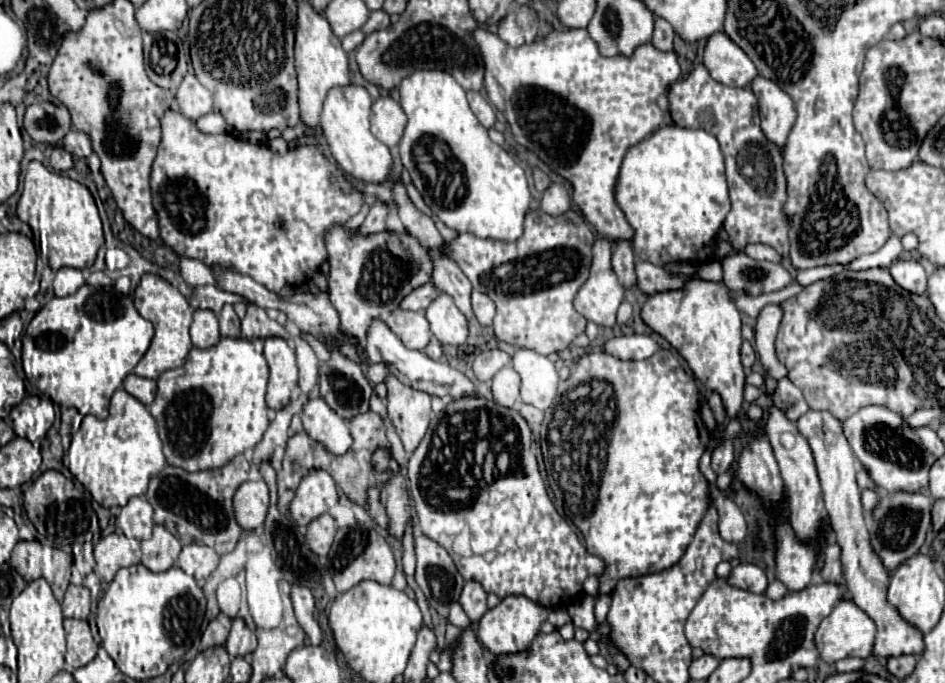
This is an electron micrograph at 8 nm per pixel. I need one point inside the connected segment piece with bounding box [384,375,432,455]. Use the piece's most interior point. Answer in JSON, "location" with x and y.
{"location":[409,409]}

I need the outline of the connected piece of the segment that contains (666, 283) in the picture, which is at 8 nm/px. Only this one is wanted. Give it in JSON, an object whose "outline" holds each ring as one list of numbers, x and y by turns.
{"outline":[[646,261,636,263,636,273,638,273,638,289,642,289,646,295,668,291,668,289,680,289,688,279,688,277,668,275,664,267,656,267]]}

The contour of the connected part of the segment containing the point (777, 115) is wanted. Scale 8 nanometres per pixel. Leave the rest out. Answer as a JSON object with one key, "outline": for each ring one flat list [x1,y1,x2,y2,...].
{"outline":[[760,75,750,83,750,87,758,97,760,127,766,133,766,139,778,147,784,147,796,119,792,99,774,81]]}

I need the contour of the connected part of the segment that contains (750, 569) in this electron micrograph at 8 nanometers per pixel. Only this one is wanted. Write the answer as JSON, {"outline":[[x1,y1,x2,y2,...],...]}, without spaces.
{"outline":[[740,563,732,569,730,577,728,577,730,585,744,589,744,591,752,591,752,593,764,593,768,587,768,579,766,573,752,565,752,563]]}

